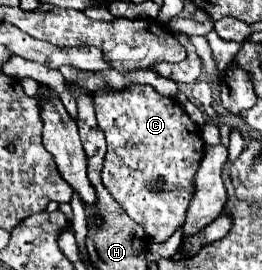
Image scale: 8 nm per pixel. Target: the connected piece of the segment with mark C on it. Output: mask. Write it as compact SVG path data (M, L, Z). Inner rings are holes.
M128 84L124 90L114 92L98 90L92 94L92 102L98 126L108 142L108 152L102 168L104 186L114 196L114 200L120 202L124 212L146 230L152 242L166 242L182 226L188 204L196 192L194 176L204 154L202 128L192 122L178 100L158 94L148 84Z

